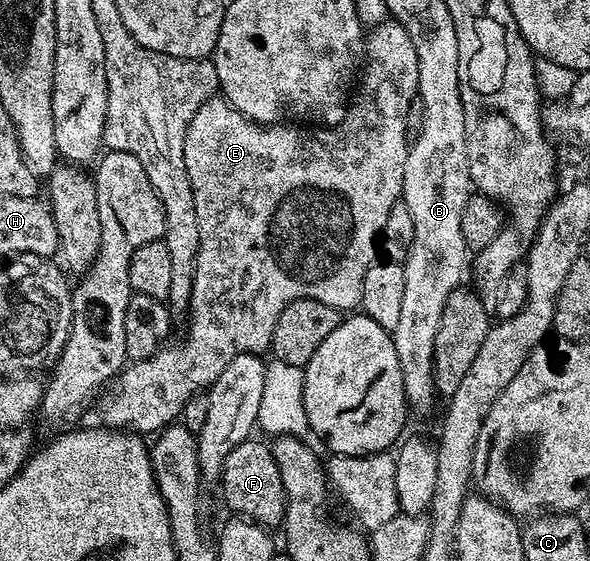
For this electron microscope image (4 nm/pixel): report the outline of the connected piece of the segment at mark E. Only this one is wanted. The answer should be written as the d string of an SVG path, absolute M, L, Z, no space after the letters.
M386 18L367 33L363 59L358 87L346 111L341 115L340 121L331 126L297 126L292 122L259 124L246 118L246 114L234 110L234 106L220 94L213 96L202 106L198 106L198 114L190 118L184 147L186 174L190 174L190 190L194 190L194 214L198 214L198 258L194 270L194 286L186 313L187 320L189 319L188 333L184 336L184 345L169 343L159 348L150 358L137 360L125 367L115 385L116 393L100 408L100 416L104 419L101 421L107 427L137 434L149 434L148 432L156 434L167 428L169 424L179 421L184 410L184 403L191 396L197 395L198 390L208 390L234 358L247 352L264 354L271 349L274 326L278 326L278 314L282 314L282 310L286 310L290 302L317 300L326 302L326 306L334 306L341 310L352 310L359 305L362 298L362 278L366 278L366 270L370 270L370 266L378 259L382 226L386 226L386 218L390 210L395 204L401 203L404 194L406 158L410 147L408 111L412 108L412 100L414 104L418 96L418 54L414 50L414 42L410 42L410 34L406 34L406 30L398 20Z

